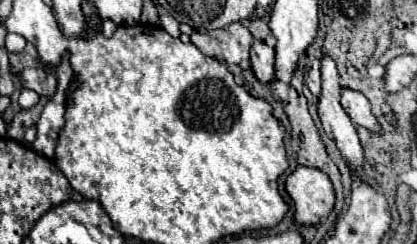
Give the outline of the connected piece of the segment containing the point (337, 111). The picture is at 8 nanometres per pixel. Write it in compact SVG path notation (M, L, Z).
M324 55L320 71L322 71L322 93L318 101L318 117L322 121L324 131L336 141L338 149L346 157L348 167L354 175L356 167L364 163L364 151L360 147L354 123L340 105L340 77L336 71L336 61Z

